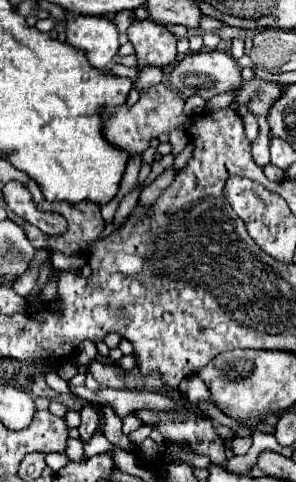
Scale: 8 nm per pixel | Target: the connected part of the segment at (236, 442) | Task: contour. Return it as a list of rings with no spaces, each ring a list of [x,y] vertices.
[[[229,426],[226,427],[232,431],[232,453],[234,453],[234,455],[244,455],[244,453],[250,449],[250,445],[252,445],[252,439],[250,439],[250,435],[238,437],[235,435],[233,428]]]

